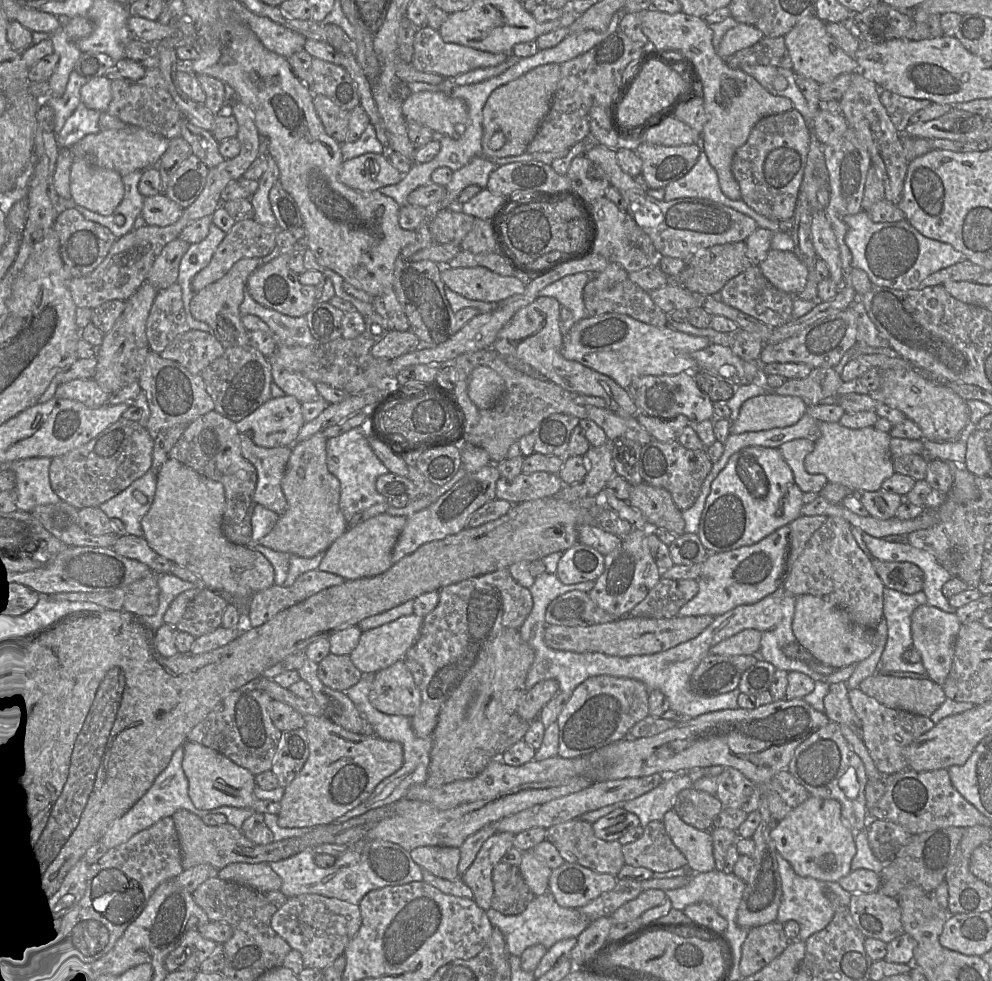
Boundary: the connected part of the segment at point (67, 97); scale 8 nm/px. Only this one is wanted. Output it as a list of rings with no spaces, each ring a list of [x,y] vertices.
[[[74,70],[69,77],[69,81],[64,94],[61,97],[49,97],[43,99],[53,109],[55,115],[55,133],[58,135],[69,117],[74,113],[81,101],[81,88],[89,80]]]

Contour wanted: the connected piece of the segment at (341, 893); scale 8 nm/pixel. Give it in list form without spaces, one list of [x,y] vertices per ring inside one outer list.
[[[363,838],[348,845],[328,868],[321,868],[315,863],[315,854],[311,849],[305,849],[286,859],[269,863],[273,871],[280,876],[282,884],[279,890],[287,898],[312,893],[357,905],[371,890],[423,879],[422,868],[413,861],[410,853],[389,841]]]

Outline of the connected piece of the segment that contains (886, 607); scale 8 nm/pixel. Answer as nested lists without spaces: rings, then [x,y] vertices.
[[[884,587],[883,618],[887,623],[887,641],[877,665],[877,672],[880,674],[890,672],[925,674],[921,662],[905,663],[902,660],[903,652],[912,647],[911,615],[917,607],[924,604],[927,604],[927,598],[923,591],[908,595]]]

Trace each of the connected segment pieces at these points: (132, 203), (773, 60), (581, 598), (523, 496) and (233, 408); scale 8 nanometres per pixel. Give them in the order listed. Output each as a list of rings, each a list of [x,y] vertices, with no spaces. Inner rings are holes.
[[[134,171],[123,177],[125,195],[120,205],[110,215],[102,215],[77,205],[72,199],[60,198],[60,212],[67,208],[76,208],[86,219],[107,227],[117,238],[133,230],[134,222],[142,216],[145,197],[139,191],[139,182],[143,171]],[[118,215],[123,215],[126,221],[119,226],[115,222]]]
[[[782,36],[764,37],[754,45],[737,51],[725,60],[732,69],[741,69],[749,65],[776,66],[792,69],[793,63]]]
[[[570,591],[554,599],[545,612],[547,626],[588,627],[619,618],[601,609],[587,592]]]
[[[544,471],[531,474],[519,474],[513,478],[501,477],[496,482],[496,499],[507,500],[511,504],[558,496],[564,484],[558,474],[551,474]]]
[[[249,344],[227,347],[220,357],[202,370],[201,377],[214,402],[214,410],[234,423],[272,398],[270,386],[274,381],[271,360]]]

